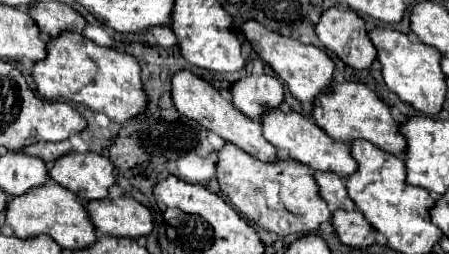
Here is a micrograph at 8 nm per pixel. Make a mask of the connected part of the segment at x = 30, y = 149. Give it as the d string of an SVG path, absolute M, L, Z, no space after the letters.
M59 141L59 143L35 143L35 145L27 145L23 147L23 153L27 155L33 155L33 157L41 157L47 167L53 165L55 159L59 159L61 155L73 151L71 143L69 141Z

